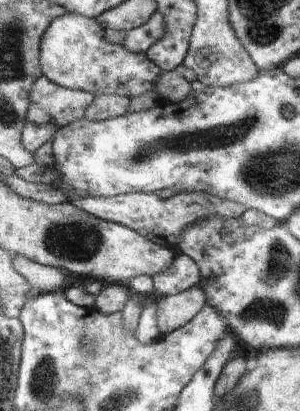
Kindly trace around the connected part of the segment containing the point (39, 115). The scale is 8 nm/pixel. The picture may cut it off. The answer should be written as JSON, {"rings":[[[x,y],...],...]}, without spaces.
{"rings":[[[40,76],[34,81],[30,91],[26,122],[34,125],[53,122],[61,127],[69,125],[84,117],[94,97],[88,91],[59,87],[46,77]]]}

